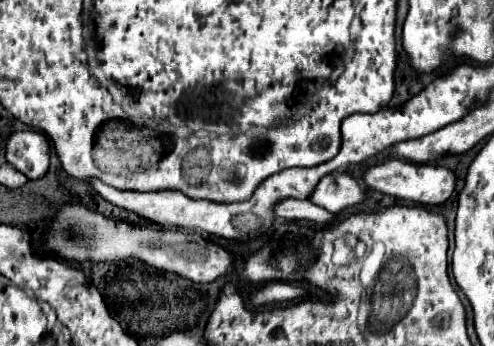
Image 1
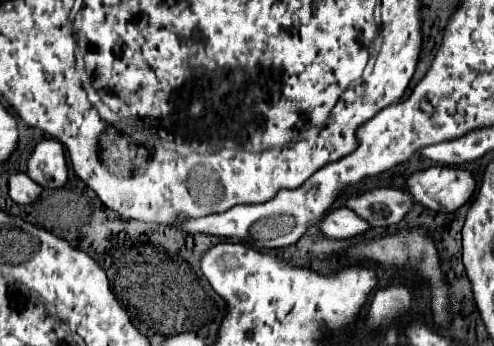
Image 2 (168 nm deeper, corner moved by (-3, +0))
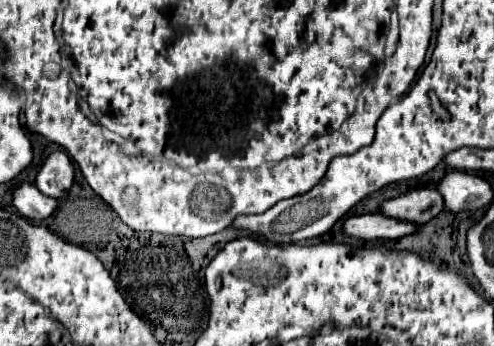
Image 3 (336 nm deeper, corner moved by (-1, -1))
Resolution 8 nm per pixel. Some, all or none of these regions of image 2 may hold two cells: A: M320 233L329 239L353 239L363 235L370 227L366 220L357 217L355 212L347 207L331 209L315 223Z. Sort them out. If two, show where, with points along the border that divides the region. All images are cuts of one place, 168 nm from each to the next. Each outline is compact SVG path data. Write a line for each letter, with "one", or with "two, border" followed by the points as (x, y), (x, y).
A: one

